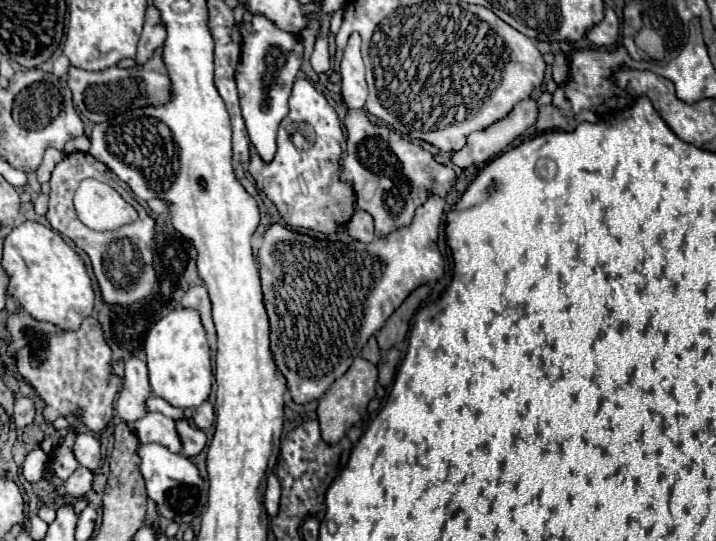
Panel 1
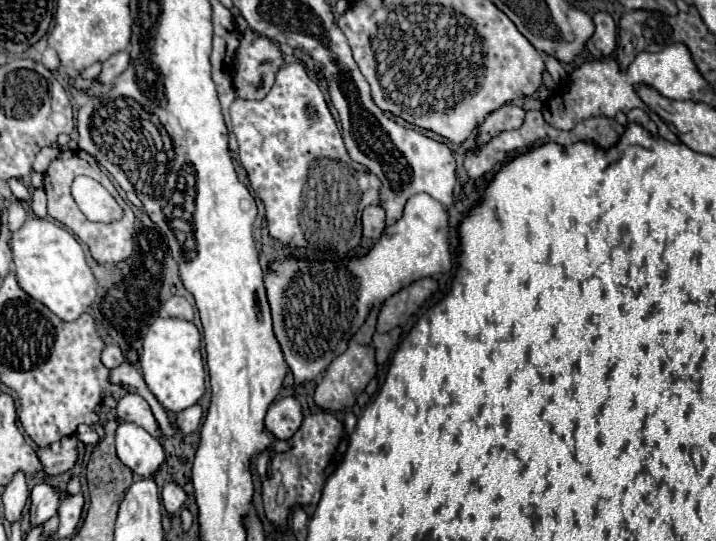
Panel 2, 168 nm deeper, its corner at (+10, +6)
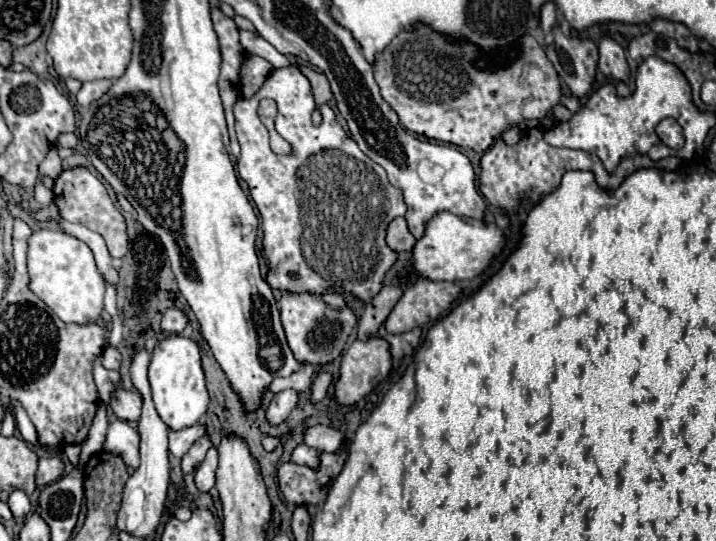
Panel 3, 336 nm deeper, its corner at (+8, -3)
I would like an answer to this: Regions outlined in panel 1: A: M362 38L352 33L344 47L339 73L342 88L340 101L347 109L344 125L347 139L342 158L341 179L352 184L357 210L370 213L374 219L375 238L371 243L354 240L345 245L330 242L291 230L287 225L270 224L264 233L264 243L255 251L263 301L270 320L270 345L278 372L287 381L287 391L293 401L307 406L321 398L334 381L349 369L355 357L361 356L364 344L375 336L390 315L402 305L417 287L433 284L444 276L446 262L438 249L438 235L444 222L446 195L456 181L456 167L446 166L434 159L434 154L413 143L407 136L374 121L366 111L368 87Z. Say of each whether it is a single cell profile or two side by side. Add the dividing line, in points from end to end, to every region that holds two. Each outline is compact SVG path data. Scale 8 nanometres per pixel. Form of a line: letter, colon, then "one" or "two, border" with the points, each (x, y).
A: two, border (444, 200), (439, 195), (430, 196), (414, 211), (408, 224), (376, 237)

